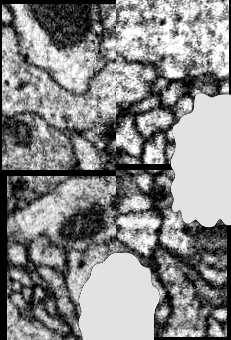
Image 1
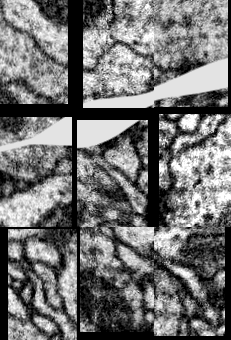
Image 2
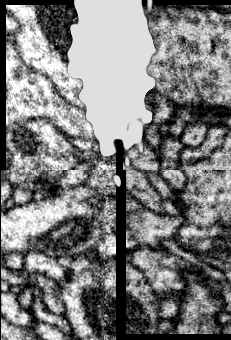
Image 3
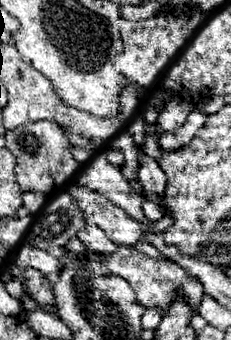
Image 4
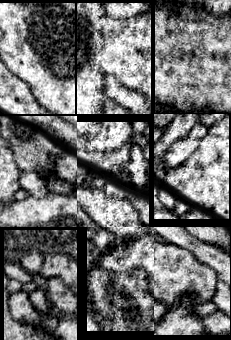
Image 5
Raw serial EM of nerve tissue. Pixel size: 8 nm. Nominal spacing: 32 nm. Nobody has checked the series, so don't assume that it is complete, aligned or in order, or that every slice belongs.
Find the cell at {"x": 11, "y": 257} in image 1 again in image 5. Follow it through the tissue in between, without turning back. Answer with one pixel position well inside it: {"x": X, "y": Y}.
{"x": 33, "y": 262}

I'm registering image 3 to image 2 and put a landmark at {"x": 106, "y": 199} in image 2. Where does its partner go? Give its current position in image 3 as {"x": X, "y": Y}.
{"x": 133, "y": 192}

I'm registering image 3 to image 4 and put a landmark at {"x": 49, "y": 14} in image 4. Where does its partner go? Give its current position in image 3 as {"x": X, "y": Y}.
{"x": 46, "y": 13}

